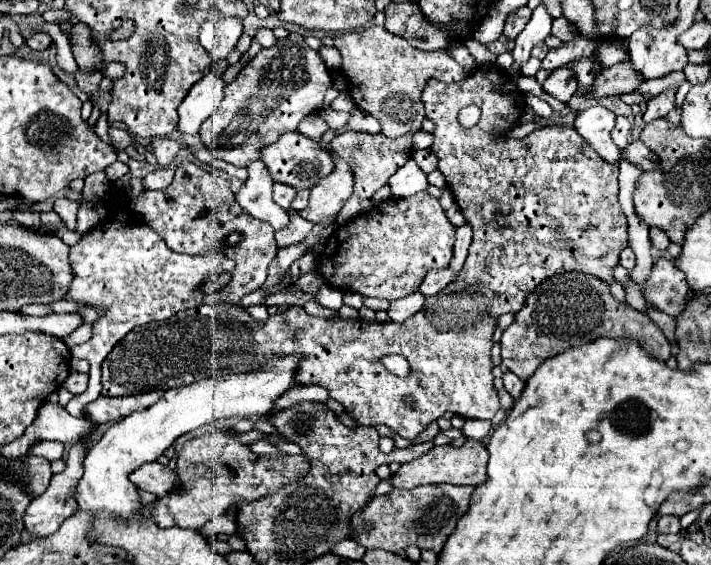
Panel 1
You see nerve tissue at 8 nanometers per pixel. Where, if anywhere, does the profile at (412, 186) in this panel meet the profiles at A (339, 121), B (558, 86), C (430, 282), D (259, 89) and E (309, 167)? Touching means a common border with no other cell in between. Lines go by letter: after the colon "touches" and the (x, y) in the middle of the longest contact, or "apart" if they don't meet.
A: apart
B: apart
C: apart
D: apart
E: apart

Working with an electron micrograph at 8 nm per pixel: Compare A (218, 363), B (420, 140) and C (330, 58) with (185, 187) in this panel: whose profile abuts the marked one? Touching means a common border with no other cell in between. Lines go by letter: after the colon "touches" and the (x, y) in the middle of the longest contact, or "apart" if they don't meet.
A: touches (230, 303)
B: apart
C: apart

